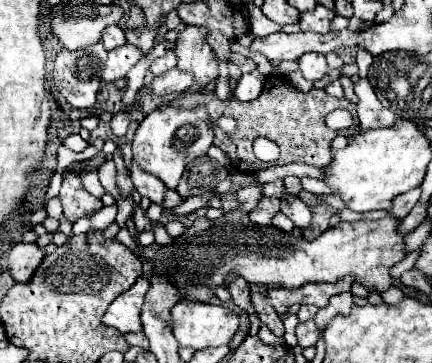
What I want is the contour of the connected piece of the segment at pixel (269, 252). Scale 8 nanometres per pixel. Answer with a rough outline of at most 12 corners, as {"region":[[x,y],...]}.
{"region":[[206,215],[154,247],[152,273],[214,303],[230,275],[296,289],[346,275],[394,285],[398,219],[340,221],[306,241]]}

